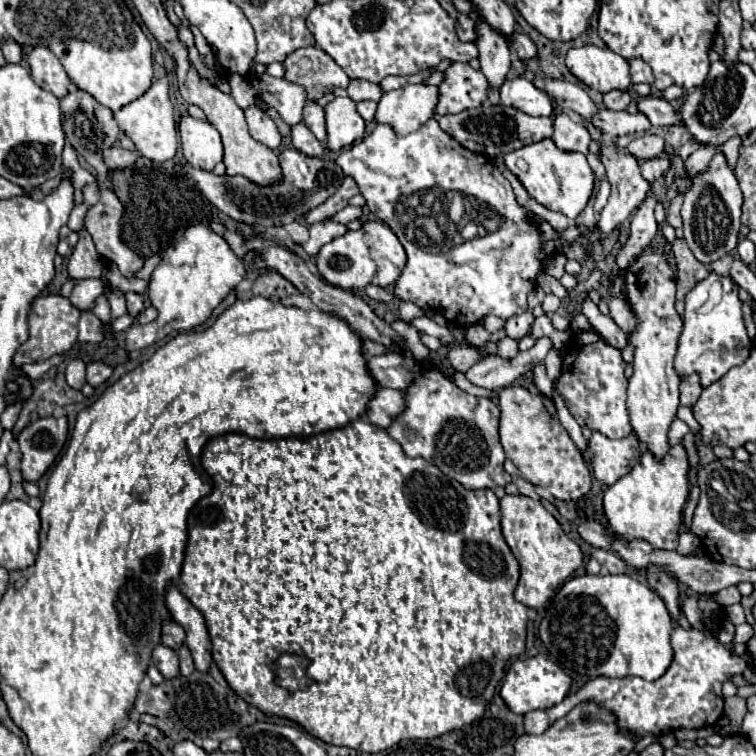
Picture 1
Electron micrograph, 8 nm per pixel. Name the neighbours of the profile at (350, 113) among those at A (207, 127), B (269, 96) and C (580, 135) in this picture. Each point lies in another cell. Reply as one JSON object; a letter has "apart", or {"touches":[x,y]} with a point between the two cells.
{"A":"apart","B":"apart","C":"apart"}

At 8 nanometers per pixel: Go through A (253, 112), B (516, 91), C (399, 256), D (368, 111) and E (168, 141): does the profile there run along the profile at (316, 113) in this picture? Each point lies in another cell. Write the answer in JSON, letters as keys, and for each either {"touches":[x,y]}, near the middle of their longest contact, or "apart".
{"A":"apart","B":"apart","C":"apart","D":"apart","E":"apart"}

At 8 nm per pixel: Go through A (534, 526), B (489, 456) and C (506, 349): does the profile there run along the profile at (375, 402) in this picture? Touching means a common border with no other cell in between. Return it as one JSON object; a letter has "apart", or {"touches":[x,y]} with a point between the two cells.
{"A":{"touches":[374,424]},"B":{"touches":[399,412]},"C":"apart"}

